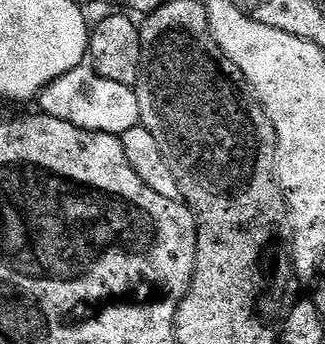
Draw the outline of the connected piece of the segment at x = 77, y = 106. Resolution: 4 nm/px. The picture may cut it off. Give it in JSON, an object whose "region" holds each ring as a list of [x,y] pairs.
{"region":[[[87,66],[75,68],[53,81],[39,93],[37,104],[43,107],[40,108],[42,115],[61,118],[65,122],[73,122],[73,126],[110,136],[121,137],[125,130],[133,130],[133,126],[141,123],[134,87],[121,82],[109,82],[109,78],[101,78]]]}

